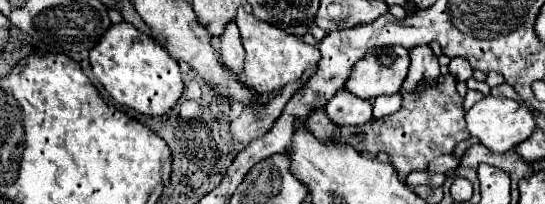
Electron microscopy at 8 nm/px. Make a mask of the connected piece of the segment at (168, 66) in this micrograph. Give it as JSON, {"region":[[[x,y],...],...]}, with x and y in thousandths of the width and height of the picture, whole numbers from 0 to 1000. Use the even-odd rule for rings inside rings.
{"region":[[[235,108],[202,127],[198,167],[165,245],[165,314],[176,392],[220,520],[268,569],[305,559],[338,441],[327,304],[283,186],[261,167]]]}

